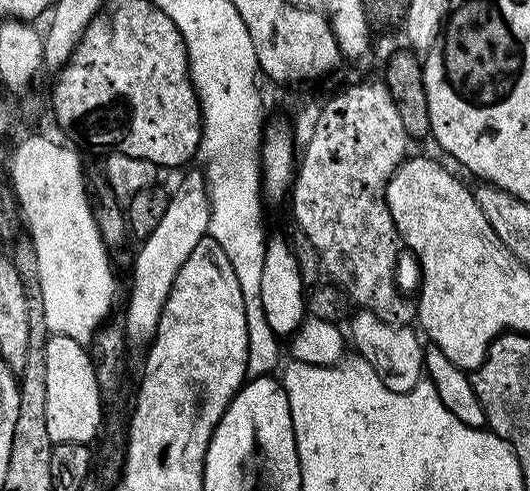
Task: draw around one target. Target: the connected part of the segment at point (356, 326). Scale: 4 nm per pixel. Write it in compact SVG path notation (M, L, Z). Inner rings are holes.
M359 309L357 313L350 322L350 330L348 326L349 341L353 349L354 346L358 349L355 350L357 357L374 363L374 371L383 384L392 392L408 392L417 382L423 381L423 339L417 333L414 335L410 326L381 322L370 310Z

